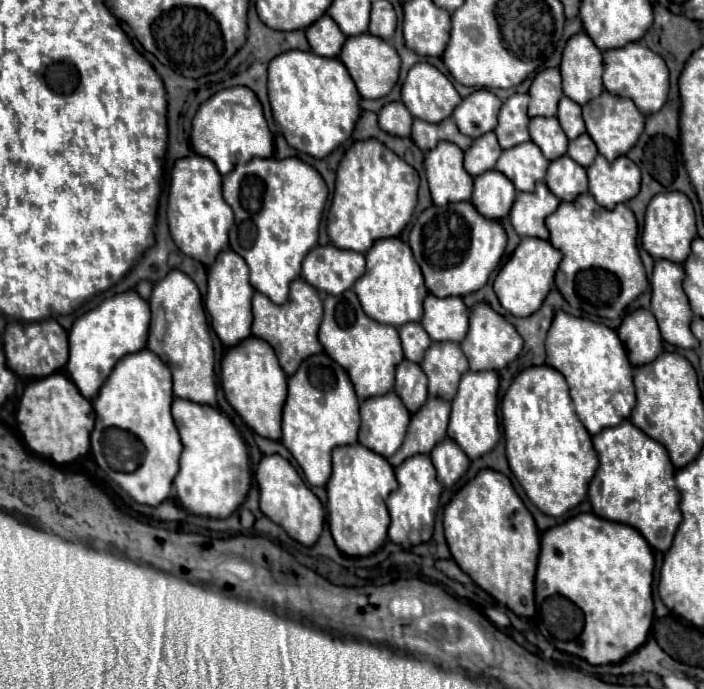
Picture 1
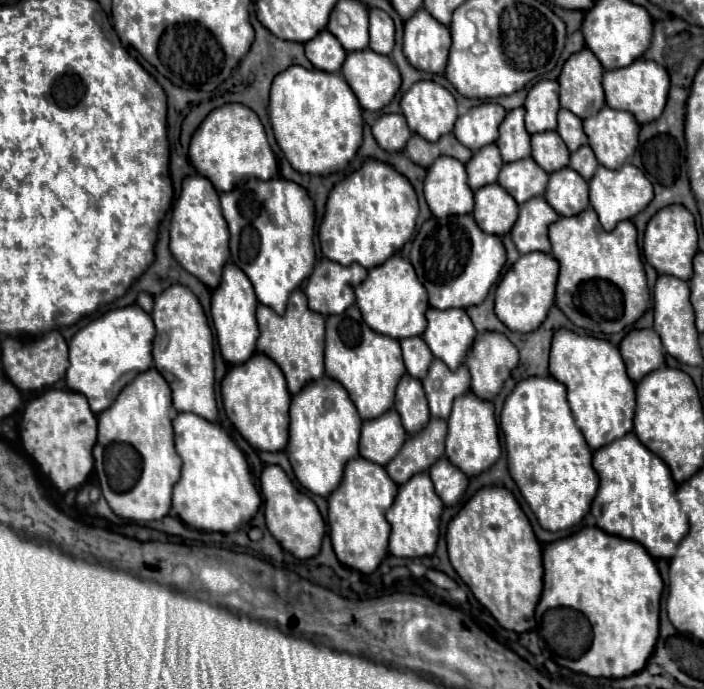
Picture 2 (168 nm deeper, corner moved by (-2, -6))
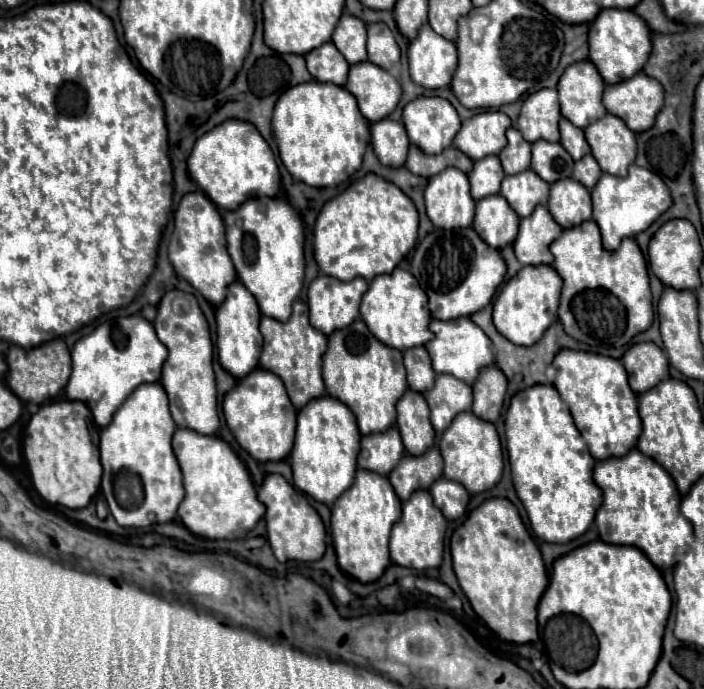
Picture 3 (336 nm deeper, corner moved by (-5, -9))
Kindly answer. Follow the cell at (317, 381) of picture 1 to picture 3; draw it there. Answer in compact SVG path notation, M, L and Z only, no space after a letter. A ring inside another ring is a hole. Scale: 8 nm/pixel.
M330 394L310 400L298 412L296 442L287 459L294 472L294 486L314 500L332 506L332 502L352 484L352 478L356 474L360 438L362 436L358 430L358 422L352 410L344 406L344 402L332 398Z

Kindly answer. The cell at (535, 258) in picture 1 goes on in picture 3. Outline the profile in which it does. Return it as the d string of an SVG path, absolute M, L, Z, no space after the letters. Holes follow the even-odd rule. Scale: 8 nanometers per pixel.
M524 266L512 280L508 280L494 300L494 324L502 336L518 346L532 346L540 340L546 328L556 320L562 282L552 266Z

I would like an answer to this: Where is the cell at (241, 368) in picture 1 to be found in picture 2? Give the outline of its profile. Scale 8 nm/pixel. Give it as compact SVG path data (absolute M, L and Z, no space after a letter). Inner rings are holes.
M255 353L249 361L229 369L221 383L223 409L243 439L257 451L283 451L289 439L289 403L291 393L287 391L281 369L261 353Z

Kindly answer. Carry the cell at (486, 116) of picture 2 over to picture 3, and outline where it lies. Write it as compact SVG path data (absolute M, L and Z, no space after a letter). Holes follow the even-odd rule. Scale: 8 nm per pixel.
M500 110L480 112L462 122L460 132L454 138L454 146L464 150L472 160L480 160L488 154L498 154L506 146L506 130L510 118Z

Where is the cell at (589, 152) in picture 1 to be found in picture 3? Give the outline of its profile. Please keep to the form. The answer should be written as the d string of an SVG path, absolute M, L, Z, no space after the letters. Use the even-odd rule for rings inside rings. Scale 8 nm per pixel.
M586 154L584 158L576 160L572 178L576 178L576 180L578 180L578 182L582 182L584 186L588 186L588 190L592 190L592 188L596 186L596 182L598 182L600 174L602 174L602 170L600 170L600 166L598 166L596 158L594 158L592 154Z

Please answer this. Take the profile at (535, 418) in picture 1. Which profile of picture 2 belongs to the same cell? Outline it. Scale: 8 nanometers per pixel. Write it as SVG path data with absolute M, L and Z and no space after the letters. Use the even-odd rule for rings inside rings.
M529 377L519 381L511 395L505 399L501 411L501 429L505 435L509 473L517 483L523 499L527 499L539 525L547 531L561 531L577 525L589 513L599 483L597 473L591 467L591 449L585 443L583 433L575 425L575 419L567 403L565 387L557 383L553 377Z

